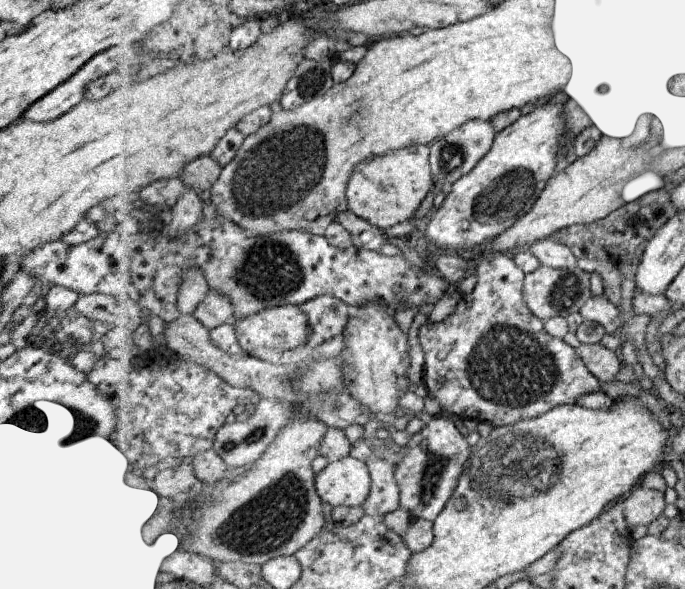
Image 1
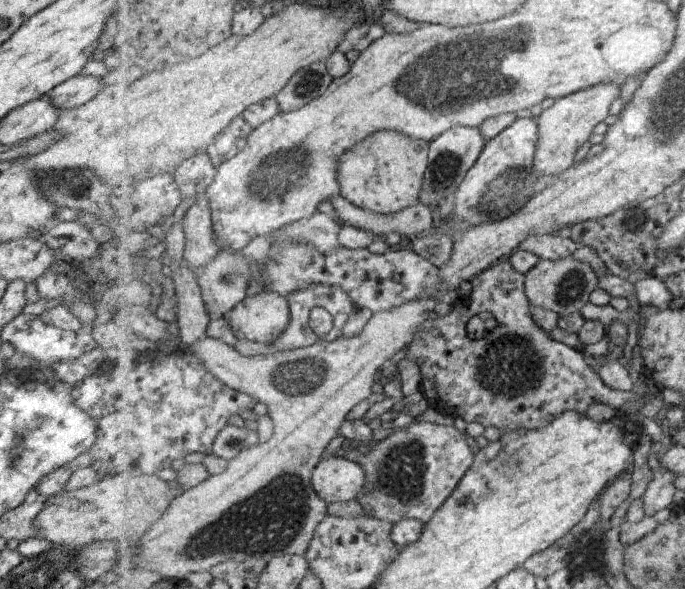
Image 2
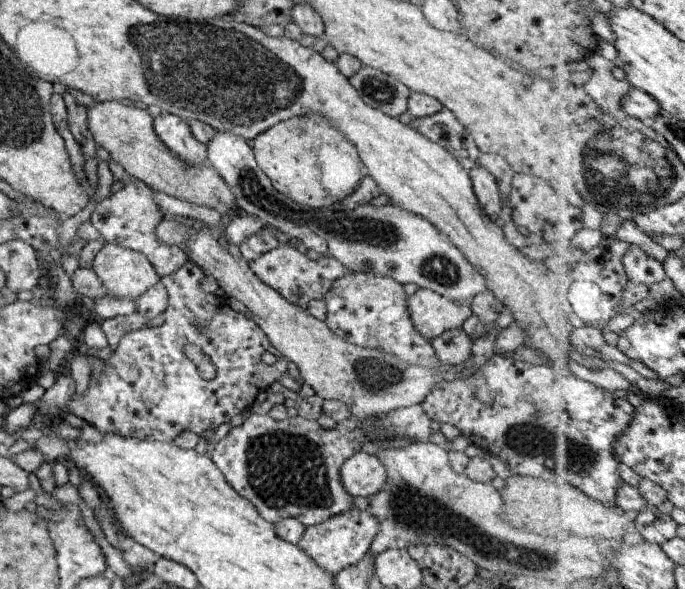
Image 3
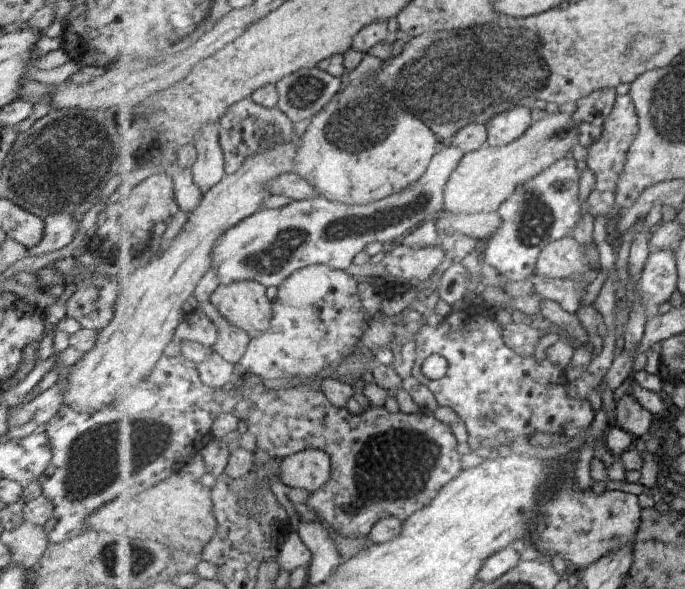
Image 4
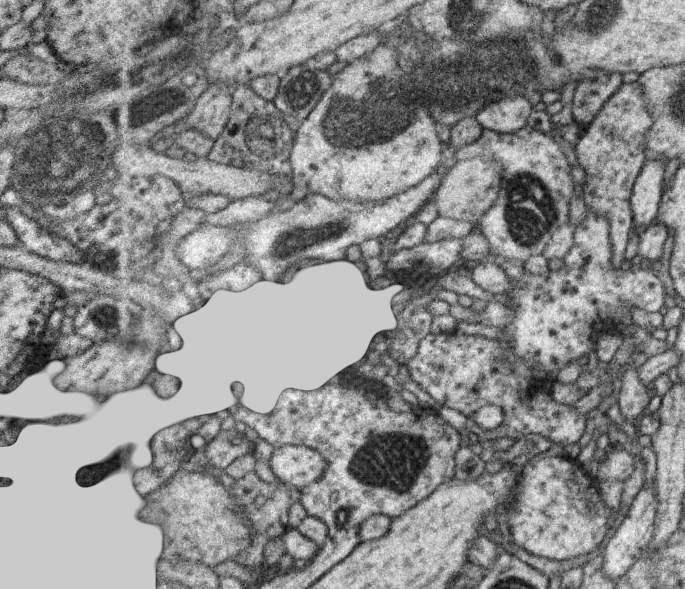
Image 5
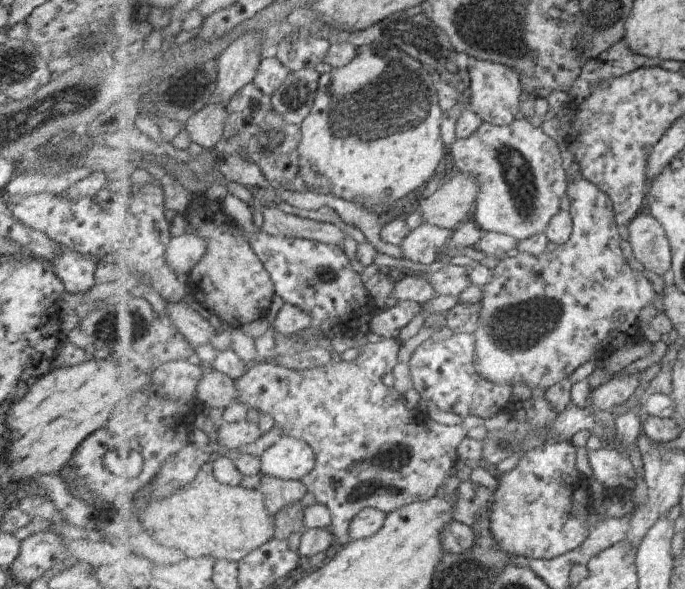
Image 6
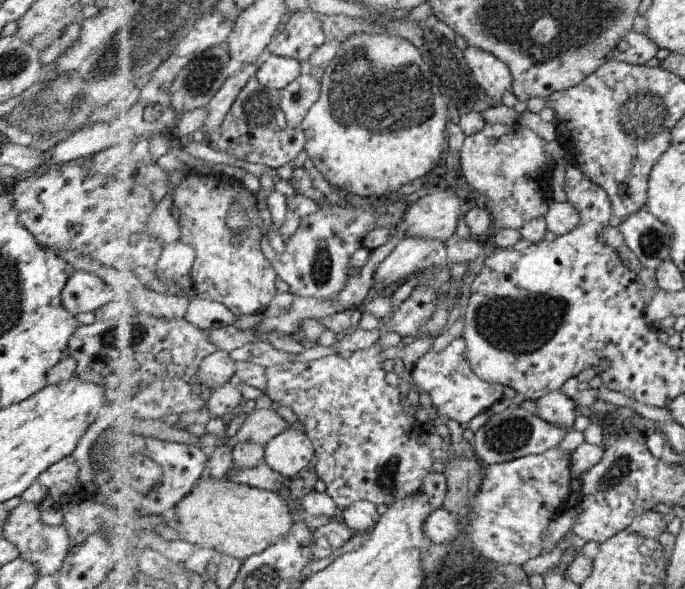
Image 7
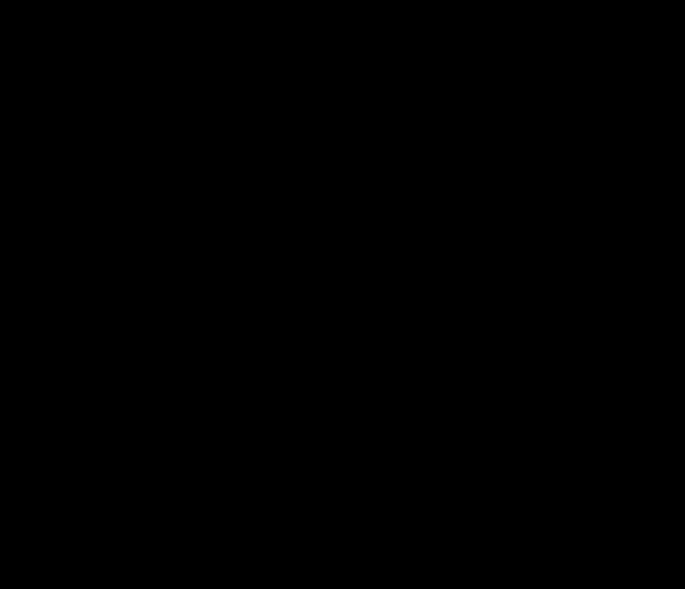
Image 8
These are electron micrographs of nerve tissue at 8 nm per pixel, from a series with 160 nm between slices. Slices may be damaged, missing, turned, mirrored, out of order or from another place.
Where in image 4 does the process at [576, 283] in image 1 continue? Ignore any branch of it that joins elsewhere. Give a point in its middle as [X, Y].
[564, 259]

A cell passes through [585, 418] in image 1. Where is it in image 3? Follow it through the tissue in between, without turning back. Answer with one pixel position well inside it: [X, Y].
[170, 500]

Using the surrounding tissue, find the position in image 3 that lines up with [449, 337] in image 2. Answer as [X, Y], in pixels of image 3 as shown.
[235, 337]

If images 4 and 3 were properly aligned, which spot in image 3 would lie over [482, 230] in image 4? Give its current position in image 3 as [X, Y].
[202, 230]

